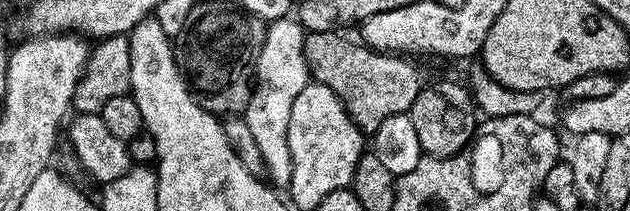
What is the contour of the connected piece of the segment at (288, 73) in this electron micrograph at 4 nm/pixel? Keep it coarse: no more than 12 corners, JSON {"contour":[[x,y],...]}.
{"contour":[[295,17],[268,26],[242,117],[291,187],[290,111],[310,81]]}

